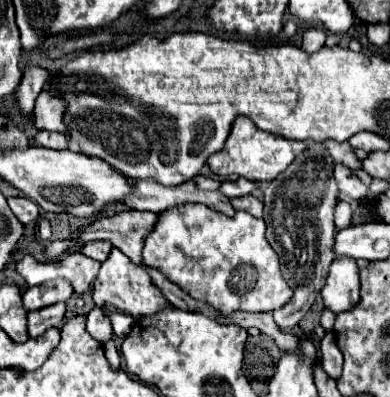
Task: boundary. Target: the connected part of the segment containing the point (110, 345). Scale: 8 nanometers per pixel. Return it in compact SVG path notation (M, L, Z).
M109 340L107 343L103 345L104 352L107 360L109 361L111 367L118 367L121 366L121 356L120 352L117 349L113 340Z

